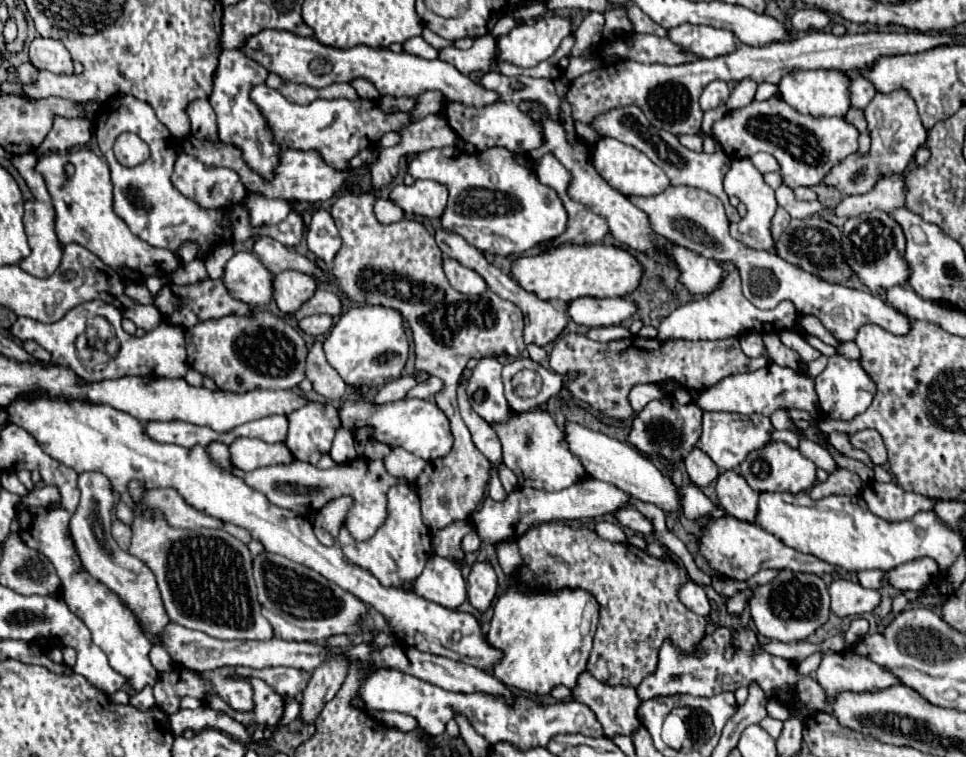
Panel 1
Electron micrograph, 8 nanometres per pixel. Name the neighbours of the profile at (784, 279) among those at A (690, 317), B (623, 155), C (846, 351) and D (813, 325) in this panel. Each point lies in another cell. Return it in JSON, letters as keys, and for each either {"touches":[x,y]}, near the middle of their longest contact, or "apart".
{"A":{"touches":[753,303]},"B":{"touches":[649,195]},"C":{"touches":[846,340]},"D":{"touches":[821,324]}}

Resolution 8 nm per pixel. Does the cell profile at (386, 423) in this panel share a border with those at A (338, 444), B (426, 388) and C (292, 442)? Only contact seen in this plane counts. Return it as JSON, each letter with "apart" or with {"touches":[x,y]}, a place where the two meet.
{"A":{"touches":[348,427]},"B":{"touches":[420,398]},"C":{"touches":[339,415]}}

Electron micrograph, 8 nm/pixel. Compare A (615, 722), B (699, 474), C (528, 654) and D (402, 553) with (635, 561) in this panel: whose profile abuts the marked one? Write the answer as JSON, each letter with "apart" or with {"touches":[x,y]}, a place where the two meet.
{"A":{"touches":[605,683]},"B":"apart","C":{"touches":[561,588]},"D":"apart"}

